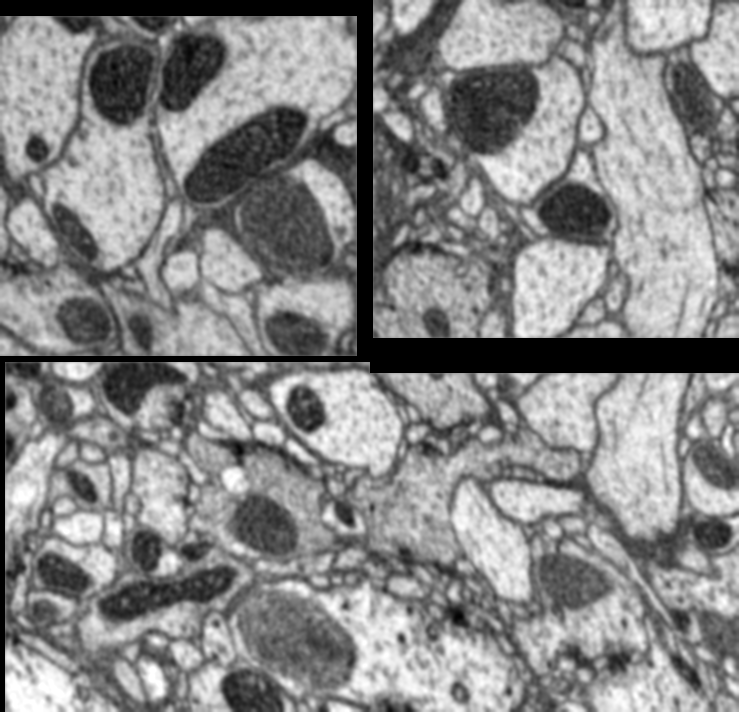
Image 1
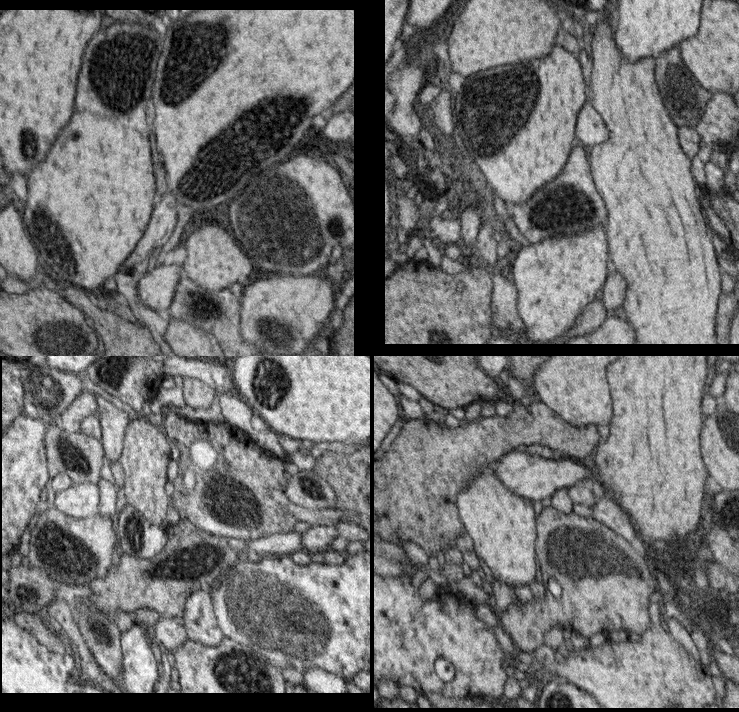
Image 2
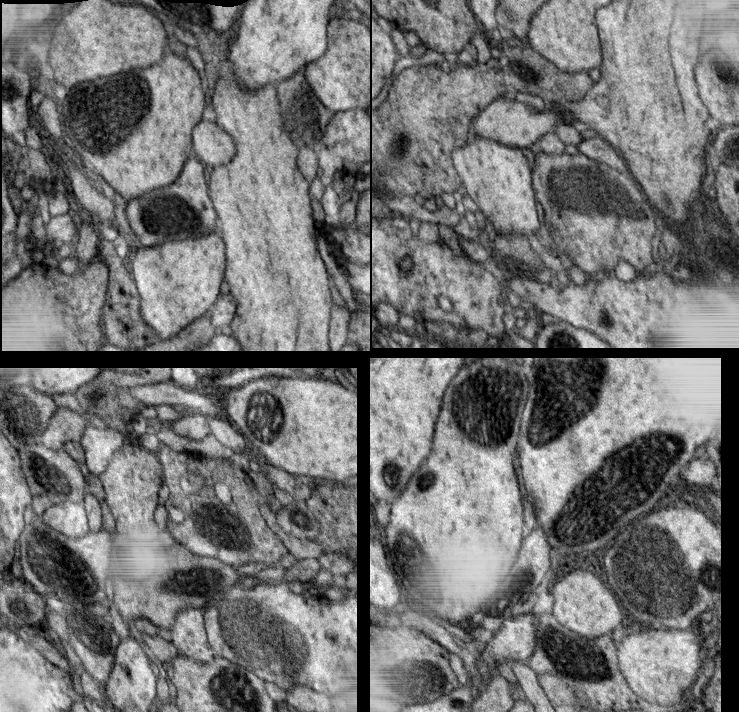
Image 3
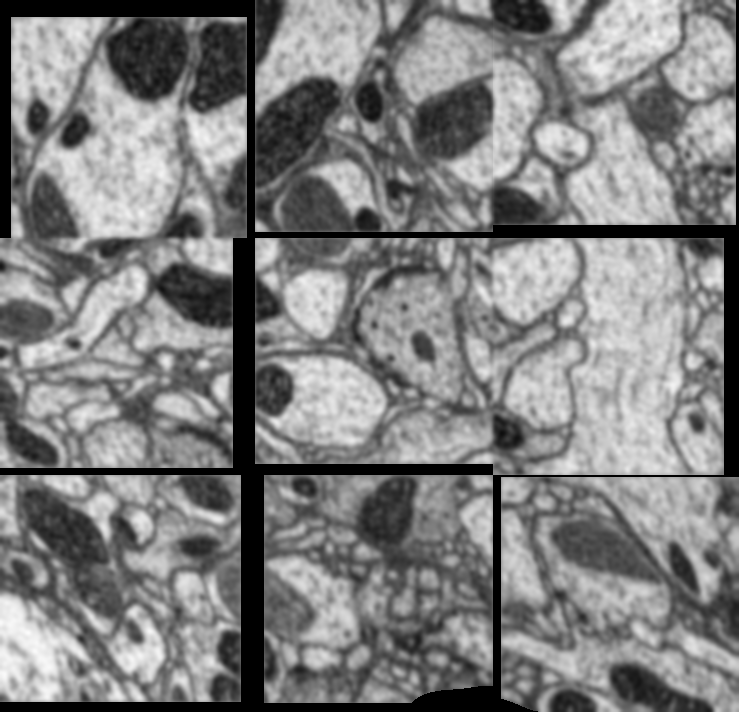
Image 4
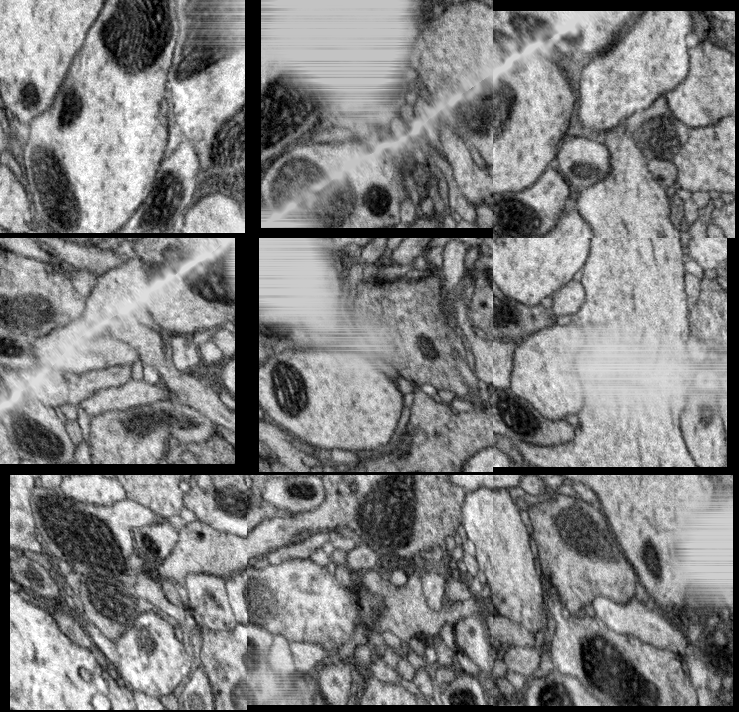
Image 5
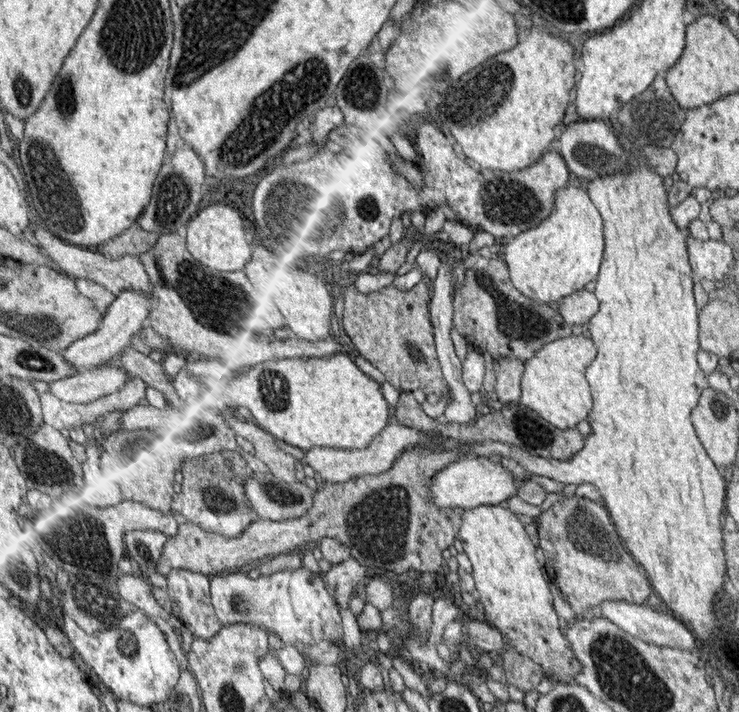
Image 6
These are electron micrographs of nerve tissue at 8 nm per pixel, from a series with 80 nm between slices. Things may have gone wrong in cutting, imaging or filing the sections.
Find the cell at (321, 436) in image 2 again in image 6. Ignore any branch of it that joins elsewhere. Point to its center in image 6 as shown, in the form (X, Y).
(328, 402)

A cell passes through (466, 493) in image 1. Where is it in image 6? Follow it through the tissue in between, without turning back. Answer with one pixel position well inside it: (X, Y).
(510, 580)

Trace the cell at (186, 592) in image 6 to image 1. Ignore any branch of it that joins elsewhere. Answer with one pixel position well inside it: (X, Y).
(216, 644)

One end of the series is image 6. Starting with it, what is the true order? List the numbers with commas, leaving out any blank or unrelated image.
6, 5, 4, 3, 2, 1

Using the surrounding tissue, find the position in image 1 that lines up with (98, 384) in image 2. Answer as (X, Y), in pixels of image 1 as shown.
(107, 399)

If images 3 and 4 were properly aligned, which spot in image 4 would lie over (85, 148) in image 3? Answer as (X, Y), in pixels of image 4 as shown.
(439, 160)

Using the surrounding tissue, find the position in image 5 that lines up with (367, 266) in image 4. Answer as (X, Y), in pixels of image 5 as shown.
(368, 260)

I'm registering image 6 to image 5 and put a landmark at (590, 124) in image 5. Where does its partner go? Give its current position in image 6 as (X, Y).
(594, 105)

